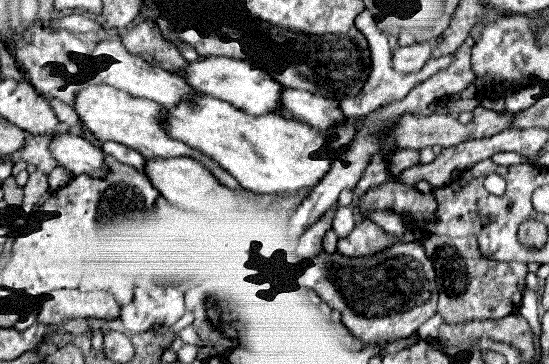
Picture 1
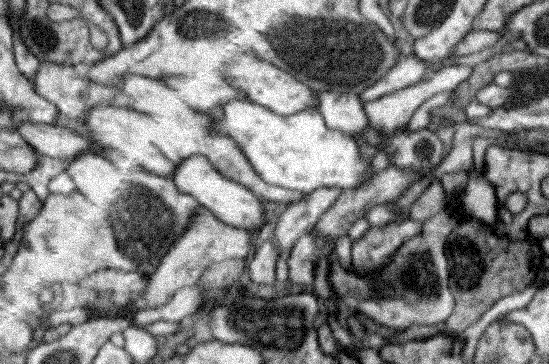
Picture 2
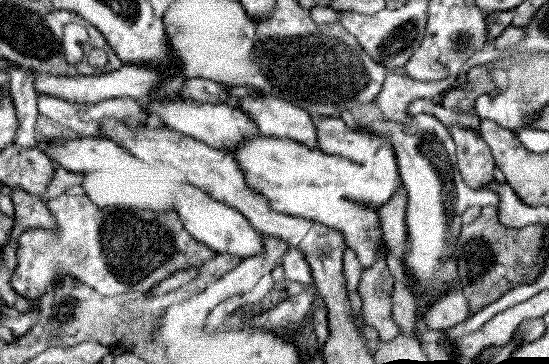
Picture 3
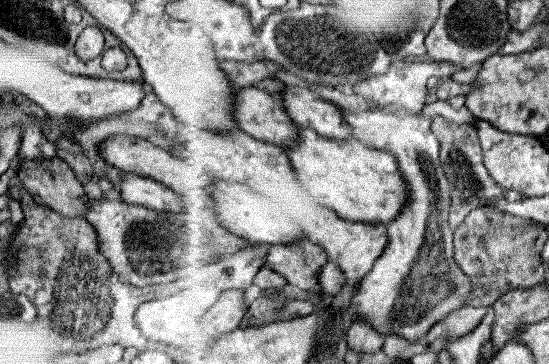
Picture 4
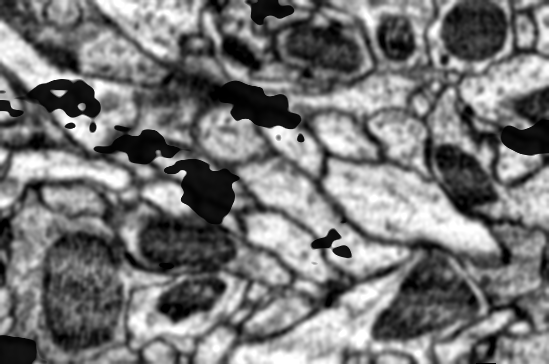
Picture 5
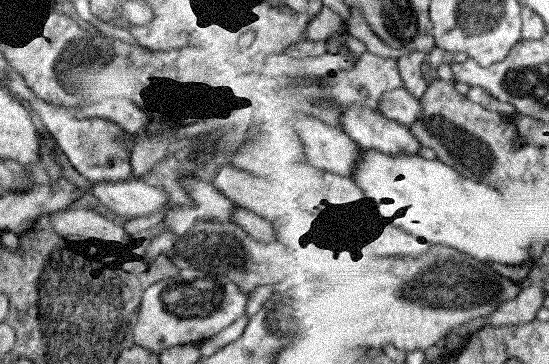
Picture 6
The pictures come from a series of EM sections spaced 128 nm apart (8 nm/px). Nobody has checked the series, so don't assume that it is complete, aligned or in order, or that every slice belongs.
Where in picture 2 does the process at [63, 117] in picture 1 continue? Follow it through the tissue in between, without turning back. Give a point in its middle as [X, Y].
[20, 103]

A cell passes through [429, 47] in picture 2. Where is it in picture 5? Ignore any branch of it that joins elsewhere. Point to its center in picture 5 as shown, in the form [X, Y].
[472, 30]

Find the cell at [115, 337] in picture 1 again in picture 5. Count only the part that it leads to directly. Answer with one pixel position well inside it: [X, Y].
[159, 354]

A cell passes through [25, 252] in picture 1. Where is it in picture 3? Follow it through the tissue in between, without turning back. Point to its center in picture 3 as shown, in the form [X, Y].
[115, 250]

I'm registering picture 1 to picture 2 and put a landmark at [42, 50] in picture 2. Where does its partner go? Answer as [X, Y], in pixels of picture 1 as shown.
[49, 42]

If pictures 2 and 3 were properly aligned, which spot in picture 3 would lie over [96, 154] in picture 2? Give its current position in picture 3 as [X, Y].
[90, 159]

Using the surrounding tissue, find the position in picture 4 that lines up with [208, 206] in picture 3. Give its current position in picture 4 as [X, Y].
[218, 186]

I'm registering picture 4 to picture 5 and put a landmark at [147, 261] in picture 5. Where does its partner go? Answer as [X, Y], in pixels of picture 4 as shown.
[148, 268]

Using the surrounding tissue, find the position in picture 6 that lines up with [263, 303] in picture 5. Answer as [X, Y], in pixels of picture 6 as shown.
[274, 300]

